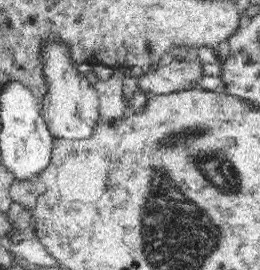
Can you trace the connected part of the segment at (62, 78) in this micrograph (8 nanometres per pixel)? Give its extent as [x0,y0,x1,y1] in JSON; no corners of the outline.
[40,43,100,140]

